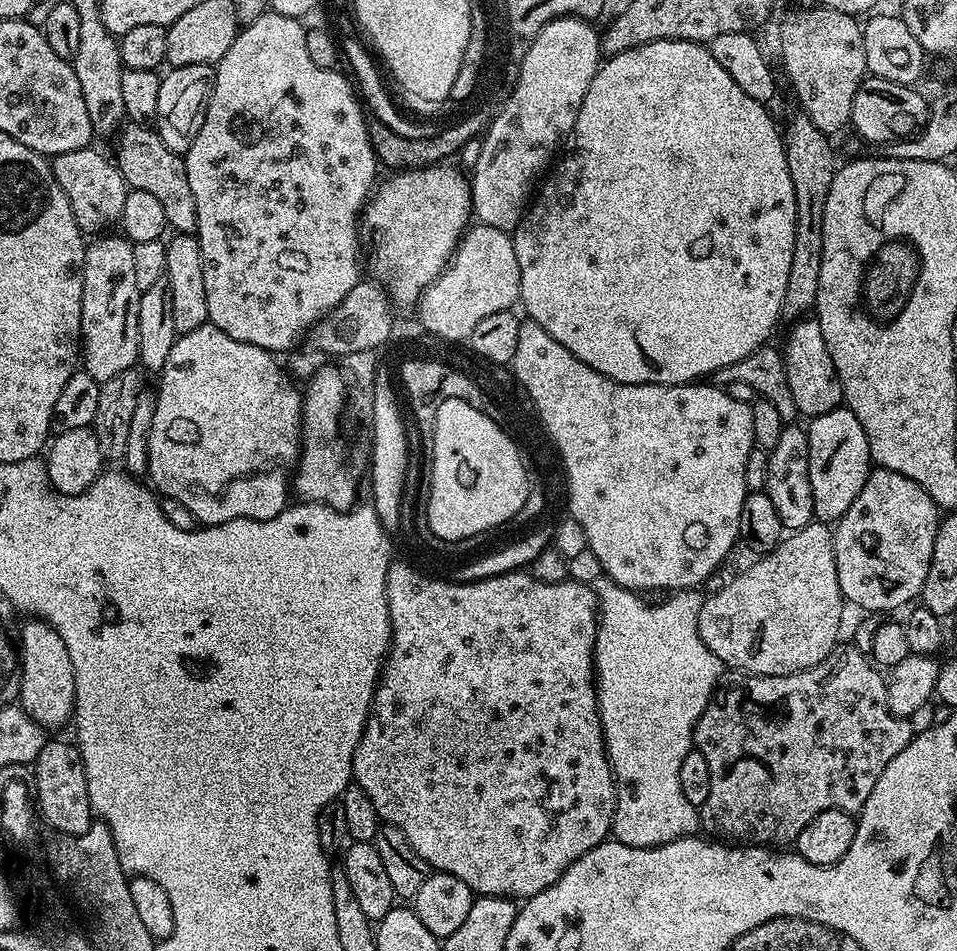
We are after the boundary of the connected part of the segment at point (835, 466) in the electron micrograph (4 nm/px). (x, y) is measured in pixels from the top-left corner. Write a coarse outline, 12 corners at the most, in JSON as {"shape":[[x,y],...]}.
{"shape":[[847,406],[811,417],[812,514],[832,526],[874,461]]}

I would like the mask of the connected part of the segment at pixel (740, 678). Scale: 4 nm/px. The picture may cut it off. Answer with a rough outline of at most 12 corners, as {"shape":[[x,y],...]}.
{"shape":[[855,643],[721,675],[700,828],[788,846],[859,813],[911,719]]}

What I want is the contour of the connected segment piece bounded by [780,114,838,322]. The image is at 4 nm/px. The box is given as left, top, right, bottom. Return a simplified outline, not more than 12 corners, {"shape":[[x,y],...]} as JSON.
{"shape":[[797,114],[782,135],[796,229],[780,315],[816,307],[822,214],[838,161]]}

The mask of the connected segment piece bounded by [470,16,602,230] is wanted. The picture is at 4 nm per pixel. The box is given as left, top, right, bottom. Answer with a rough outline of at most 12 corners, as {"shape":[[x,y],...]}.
{"shape":[[589,21],[531,37],[508,109],[470,168],[479,223],[505,230],[571,137],[602,63]]}

